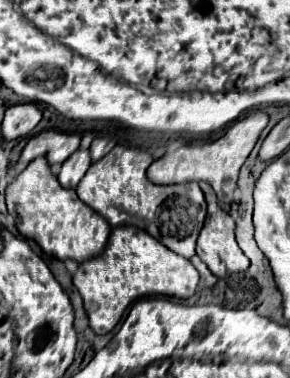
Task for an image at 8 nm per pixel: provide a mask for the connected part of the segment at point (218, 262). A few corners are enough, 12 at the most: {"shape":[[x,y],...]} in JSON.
{"shape":[[200,183],[208,203],[196,255],[216,277],[250,267],[236,243],[234,219]]}

